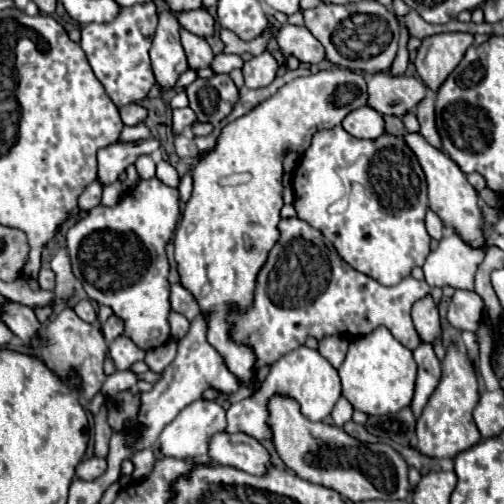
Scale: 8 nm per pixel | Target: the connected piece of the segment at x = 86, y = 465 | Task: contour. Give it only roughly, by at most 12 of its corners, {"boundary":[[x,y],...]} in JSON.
{"boundary":[[92,457],[76,467],[76,477],[94,481],[106,471],[106,459]]}

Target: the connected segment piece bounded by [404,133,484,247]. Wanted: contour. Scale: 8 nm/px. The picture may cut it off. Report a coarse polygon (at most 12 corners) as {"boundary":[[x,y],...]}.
{"boundary":[[404,133],[430,209],[470,245],[484,245],[478,195],[450,157]]}

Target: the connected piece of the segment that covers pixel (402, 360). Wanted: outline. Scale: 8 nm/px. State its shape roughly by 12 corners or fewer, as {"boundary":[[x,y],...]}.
{"boundary":[[386,327],[354,337],[338,373],[368,415],[412,403],[416,361]]}

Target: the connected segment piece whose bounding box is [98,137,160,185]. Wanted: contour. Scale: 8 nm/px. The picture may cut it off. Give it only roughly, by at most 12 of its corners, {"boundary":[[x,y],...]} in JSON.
{"boundary":[[116,141],[98,151],[98,181],[110,185],[160,141]]}

